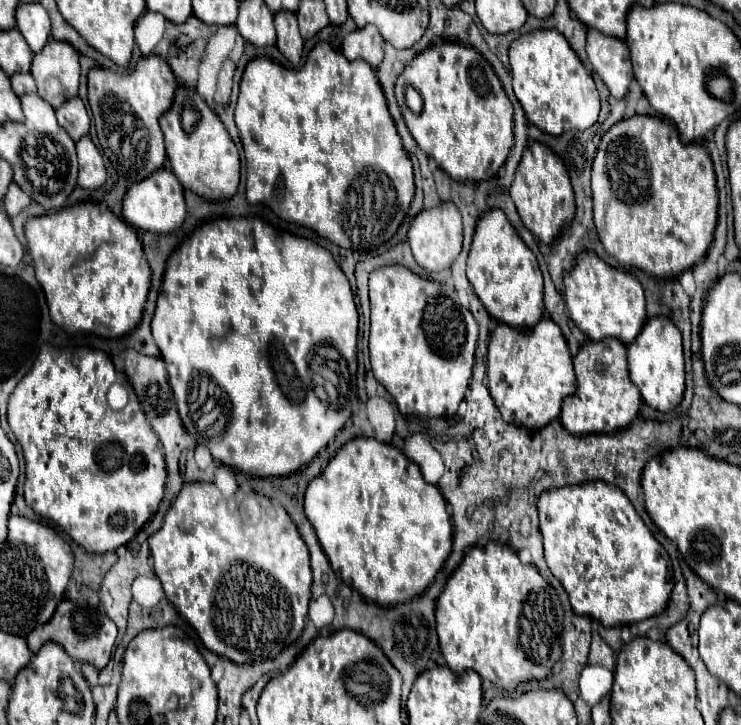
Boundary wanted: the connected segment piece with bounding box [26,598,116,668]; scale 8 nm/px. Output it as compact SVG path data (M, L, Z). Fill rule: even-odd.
M66 598L60 602L60 606L56 608L56 614L50 618L50 622L32 630L26 640L28 640L28 648L32 650L32 654L36 654L36 650L40 650L40 646L44 642L52 640L52 642L58 642L66 650L66 654L72 656L74 660L90 662L96 668L104 668L110 660L110 652L116 642L116 624L106 614L102 614L100 608L92 608L92 606Z

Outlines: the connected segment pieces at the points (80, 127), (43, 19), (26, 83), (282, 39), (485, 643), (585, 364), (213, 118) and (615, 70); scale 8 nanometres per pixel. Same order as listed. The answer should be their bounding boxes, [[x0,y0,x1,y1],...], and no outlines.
[[56,98,90,142],[16,2,50,52],[10,74,34,96],[274,10,304,64],[436,540,564,690],[560,338,642,434],[160,84,240,200],[586,28,634,98]]

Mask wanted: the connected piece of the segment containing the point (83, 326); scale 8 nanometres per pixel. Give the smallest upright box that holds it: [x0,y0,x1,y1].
[24,202,150,338]

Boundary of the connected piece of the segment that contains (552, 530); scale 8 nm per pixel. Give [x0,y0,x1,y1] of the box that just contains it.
[538,482,674,628]

